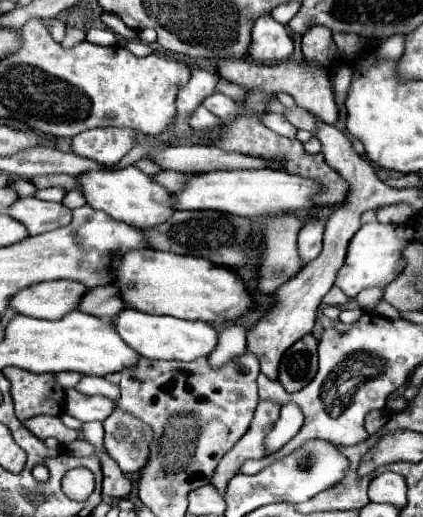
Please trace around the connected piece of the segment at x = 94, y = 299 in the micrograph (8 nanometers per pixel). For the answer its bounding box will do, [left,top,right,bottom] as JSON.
[79,285,127,319]

